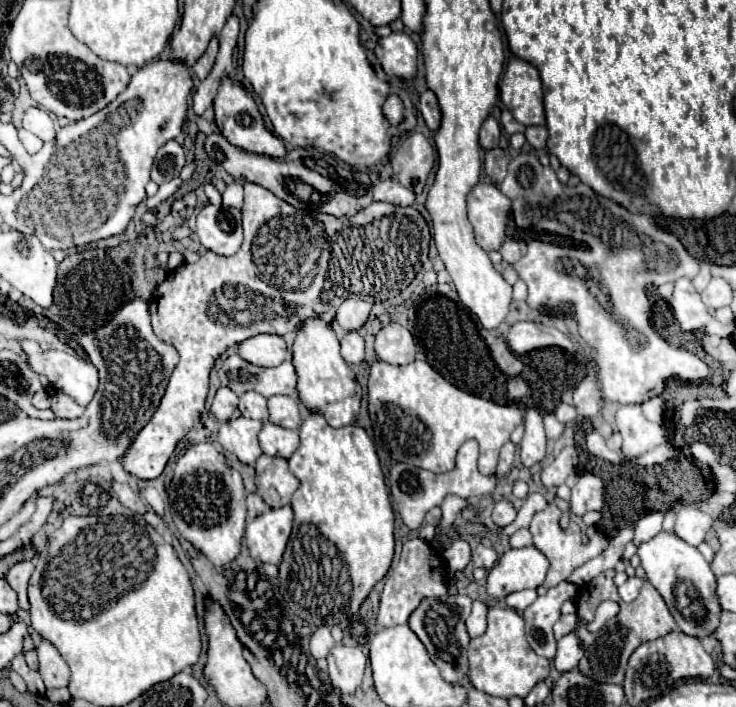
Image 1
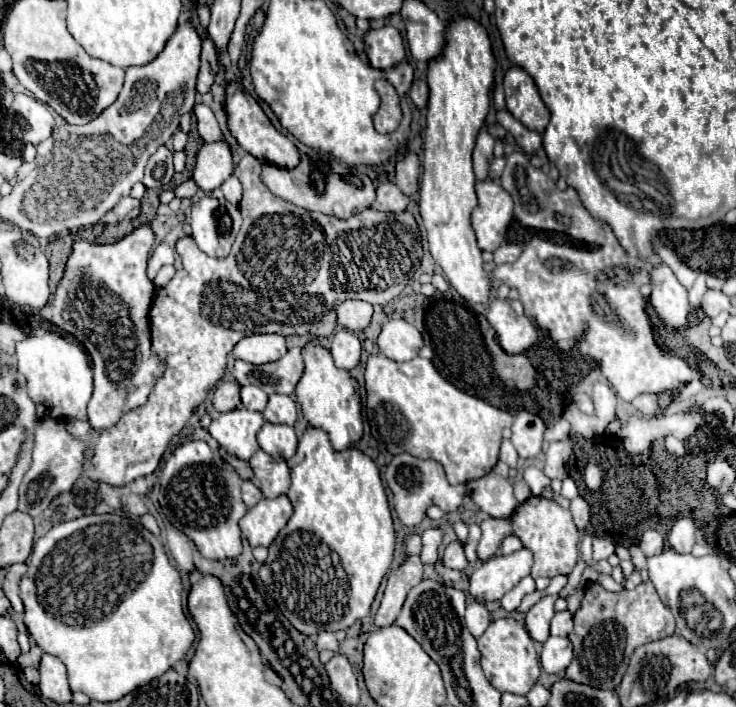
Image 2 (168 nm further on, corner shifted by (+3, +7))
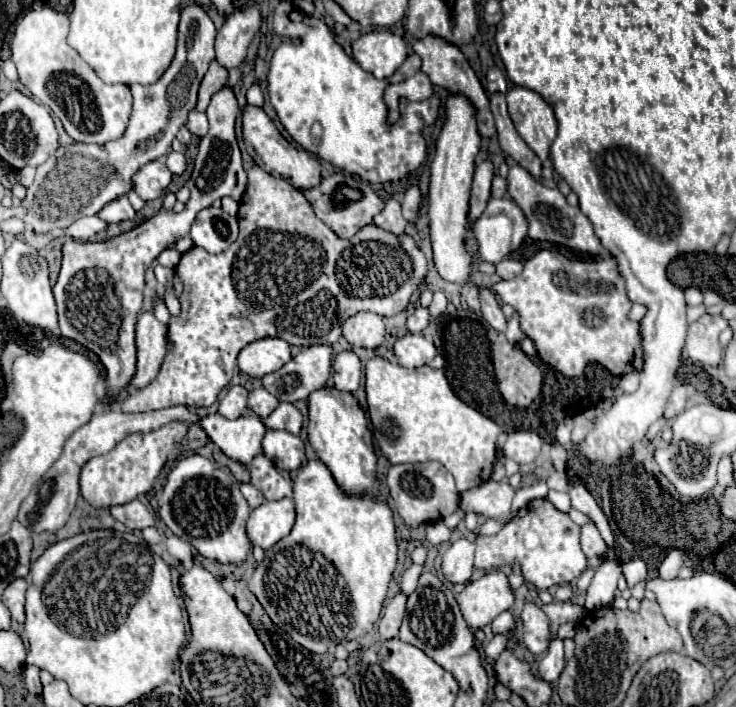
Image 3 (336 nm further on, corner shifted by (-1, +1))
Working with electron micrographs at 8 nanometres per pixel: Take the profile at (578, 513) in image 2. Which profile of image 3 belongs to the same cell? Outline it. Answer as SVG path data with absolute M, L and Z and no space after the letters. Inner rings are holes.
M584 525L582 527L582 551L588 559L596 559L596 557L604 557L604 553L608 551L604 539L600 537L596 525Z

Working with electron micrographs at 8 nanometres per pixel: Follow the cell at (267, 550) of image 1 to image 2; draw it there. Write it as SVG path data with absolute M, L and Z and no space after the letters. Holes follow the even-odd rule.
M286 495L276 499L264 499L260 505L248 509L240 519L242 535L248 539L250 547L270 547L280 529L288 523L292 515L292 503Z

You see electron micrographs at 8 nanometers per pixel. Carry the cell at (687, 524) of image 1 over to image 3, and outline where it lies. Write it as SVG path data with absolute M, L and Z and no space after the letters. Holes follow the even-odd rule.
M672 549L672 551L666 555L666 559L662 561L660 569L658 569L660 579L674 579L684 561L686 561L686 553L684 553L684 551L678 551L678 549Z

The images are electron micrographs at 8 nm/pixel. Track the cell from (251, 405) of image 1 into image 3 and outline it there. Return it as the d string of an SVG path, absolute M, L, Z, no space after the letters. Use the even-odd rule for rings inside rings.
M254 389L254 391L250 391L248 405L260 419L266 419L278 407L278 399L274 395L270 395L266 389Z

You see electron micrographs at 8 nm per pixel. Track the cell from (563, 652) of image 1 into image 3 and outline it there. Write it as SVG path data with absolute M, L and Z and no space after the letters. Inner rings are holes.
M554 639L548 647L548 653L538 665L538 673L544 681L556 683L562 671L564 671L564 645L562 639Z

